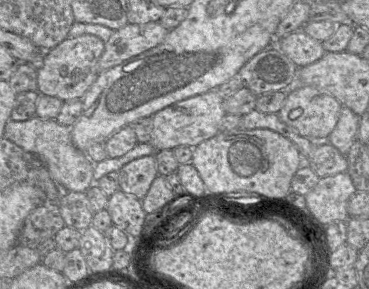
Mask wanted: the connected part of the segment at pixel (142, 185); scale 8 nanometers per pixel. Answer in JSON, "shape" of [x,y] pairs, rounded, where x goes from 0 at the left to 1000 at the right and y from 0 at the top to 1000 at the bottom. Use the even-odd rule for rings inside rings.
{"shape":[[[420,536],[363,550],[322,588],[325,657],[385,692],[428,606]]]}

